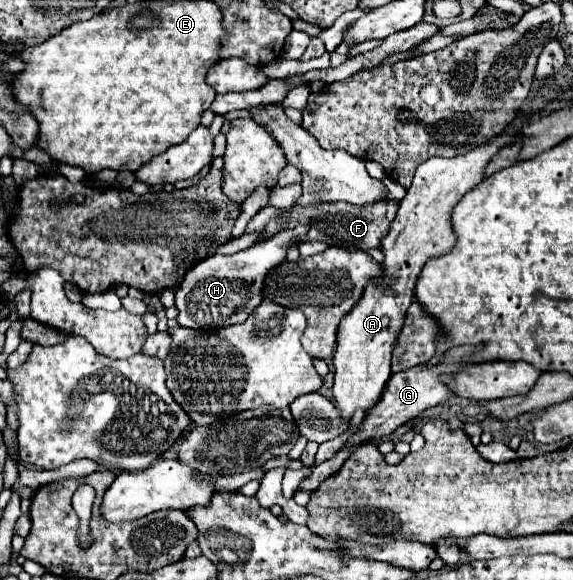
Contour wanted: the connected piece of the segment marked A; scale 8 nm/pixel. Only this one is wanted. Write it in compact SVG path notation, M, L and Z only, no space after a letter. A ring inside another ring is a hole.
M513 123L513 131L497 135L469 153L453 159L433 157L417 167L413 185L407 189L407 195L399 203L395 221L391 223L387 235L381 239L381 251L385 255L381 263L383 279L367 283L363 299L359 299L359 303L355 303L355 307L343 317L343 323L339 323L337 349L333 357L333 397L337 409L345 419L351 419L357 409L371 409L379 401L385 383L391 377L391 351L395 347L399 331L403 329L407 307L413 303L415 281L429 259L445 255L453 249L455 233L451 227L451 209L467 191L471 191L481 181L489 159L513 141L515 129L519 127Z

